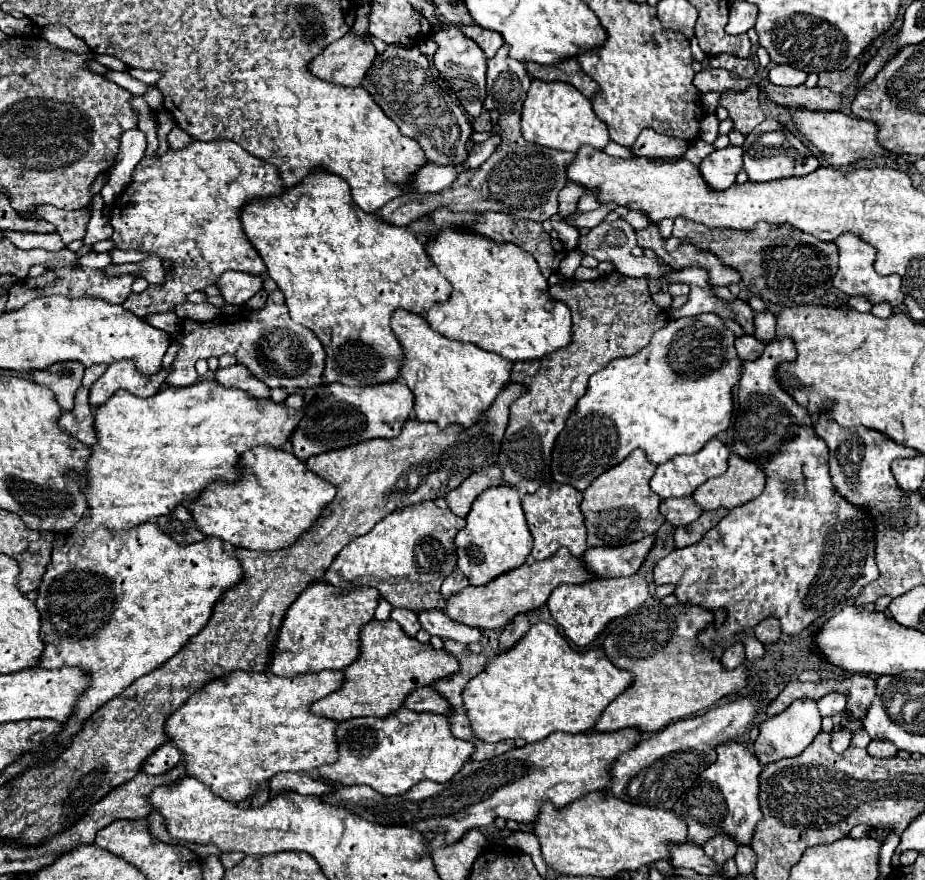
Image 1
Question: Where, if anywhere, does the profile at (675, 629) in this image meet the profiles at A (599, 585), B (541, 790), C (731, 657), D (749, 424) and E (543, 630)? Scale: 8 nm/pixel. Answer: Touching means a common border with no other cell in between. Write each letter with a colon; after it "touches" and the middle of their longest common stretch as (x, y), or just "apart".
A: touches (636, 608)
B: touches (620, 729)
C: touches (730, 668)
D: touches (696, 605)
E: touches (623, 691)

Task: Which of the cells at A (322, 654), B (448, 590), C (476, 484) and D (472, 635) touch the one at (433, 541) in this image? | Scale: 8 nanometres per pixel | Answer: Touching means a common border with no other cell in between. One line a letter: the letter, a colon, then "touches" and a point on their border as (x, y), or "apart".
A: touches (368, 585)
B: touches (442, 584)
C: touches (455, 513)
D: touches (427, 609)

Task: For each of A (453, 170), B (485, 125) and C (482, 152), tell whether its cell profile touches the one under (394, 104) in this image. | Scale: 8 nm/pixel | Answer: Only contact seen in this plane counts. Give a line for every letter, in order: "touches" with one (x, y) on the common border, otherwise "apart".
A: touches (445, 164)
B: touches (470, 124)
C: touches (467, 154)

